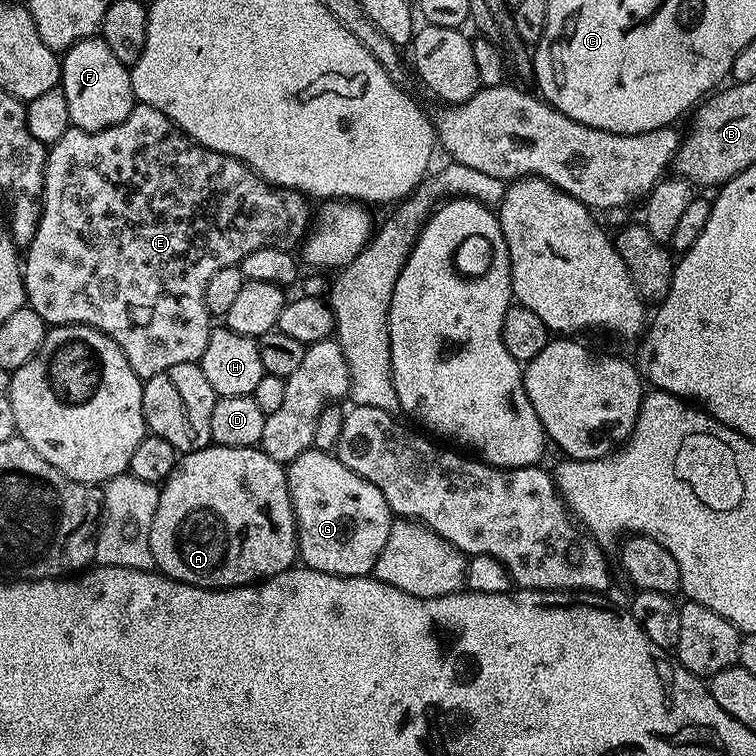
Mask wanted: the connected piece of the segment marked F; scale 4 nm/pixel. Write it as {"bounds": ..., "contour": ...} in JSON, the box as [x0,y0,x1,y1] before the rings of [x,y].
{"bounds":[62,38,137,132],"contour":[[[102,38],[80,40],[73,48],[63,53],[62,91],[66,98],[66,106],[70,110],[71,127],[81,128],[87,132],[102,132],[122,123],[132,113],[137,103],[136,96],[132,92],[132,73],[129,65],[118,62],[118,58],[114,58],[114,50],[110,50],[110,46],[106,46]]]}

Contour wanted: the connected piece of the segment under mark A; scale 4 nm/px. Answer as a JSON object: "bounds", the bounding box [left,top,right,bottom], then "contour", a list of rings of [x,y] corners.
{"bounds":[150,444,298,588],"contour":[[[212,444],[207,448],[199,448],[193,452],[185,452],[179,457],[174,470],[168,479],[163,481],[158,498],[158,510],[154,514],[154,522],[150,526],[150,550],[152,563],[171,580],[180,580],[184,584],[196,584],[199,588],[215,586],[217,588],[243,588],[255,585],[270,576],[277,576],[293,567],[298,560],[298,545],[296,543],[296,513],[292,510],[292,495],[288,492],[288,474],[285,465],[274,462],[258,446],[251,448],[235,448]]]}

